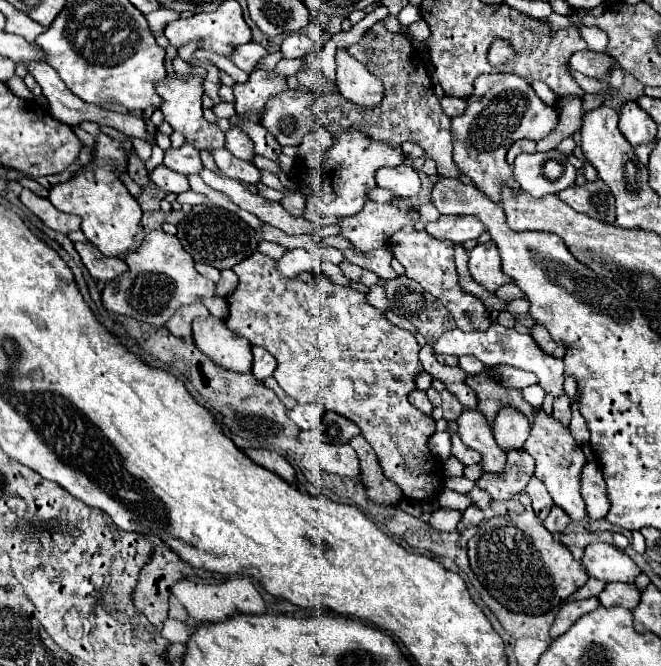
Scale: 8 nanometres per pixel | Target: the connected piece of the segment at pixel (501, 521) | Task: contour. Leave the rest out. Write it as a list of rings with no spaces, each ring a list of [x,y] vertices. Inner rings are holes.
[[[530,507],[520,515],[512,513],[482,521],[476,535],[468,541],[468,557],[482,587],[514,613],[544,615],[560,607],[588,581],[586,569],[562,543],[552,539]]]

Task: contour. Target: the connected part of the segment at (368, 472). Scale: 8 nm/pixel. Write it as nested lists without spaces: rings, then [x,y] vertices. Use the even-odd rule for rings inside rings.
[[[356,435],[350,445],[360,459],[360,483],[364,485],[366,497],[378,505],[398,505],[402,501],[400,487],[384,477],[378,457],[370,449],[368,441],[362,435]]]

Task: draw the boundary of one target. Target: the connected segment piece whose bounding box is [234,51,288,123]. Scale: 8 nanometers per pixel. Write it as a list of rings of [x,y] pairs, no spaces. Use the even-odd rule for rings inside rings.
[[[280,51],[270,53],[260,61],[258,69],[250,75],[246,83],[234,85],[238,117],[244,117],[246,121],[252,123],[260,123],[260,113],[264,113],[264,105],[268,103],[268,99],[288,89],[284,77],[268,77],[268,71],[272,71],[280,59],[282,59]]]

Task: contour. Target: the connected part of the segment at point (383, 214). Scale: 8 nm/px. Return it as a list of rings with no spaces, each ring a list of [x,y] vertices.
[[[368,201],[364,205],[364,209],[360,213],[356,213],[356,217],[340,217],[338,219],[338,227],[340,227],[340,237],[348,239],[356,251],[372,251],[378,247],[384,247],[392,233],[396,233],[396,229],[402,229],[404,225],[414,225],[416,221],[420,221],[420,211],[418,209],[398,209],[394,203],[374,203]]]

